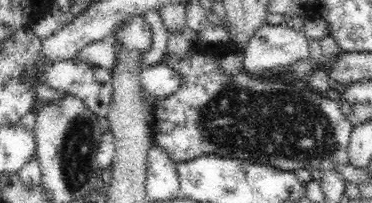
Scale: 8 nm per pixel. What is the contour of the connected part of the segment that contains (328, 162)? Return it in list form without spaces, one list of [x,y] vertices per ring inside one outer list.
[[[199,45],[194,54],[184,60],[169,58],[164,52],[159,62],[172,67],[185,81],[179,92],[174,92],[161,100],[157,108],[152,111],[156,145],[174,163],[190,161],[198,156],[214,155],[293,172],[298,168],[333,170],[338,164],[350,162],[348,146],[354,125],[342,114],[339,102],[328,96],[322,96],[309,85],[294,84],[284,77],[272,75],[266,77],[261,73],[248,74],[244,68],[243,72],[228,77],[219,69],[221,49],[222,47],[216,45],[203,47]]]

